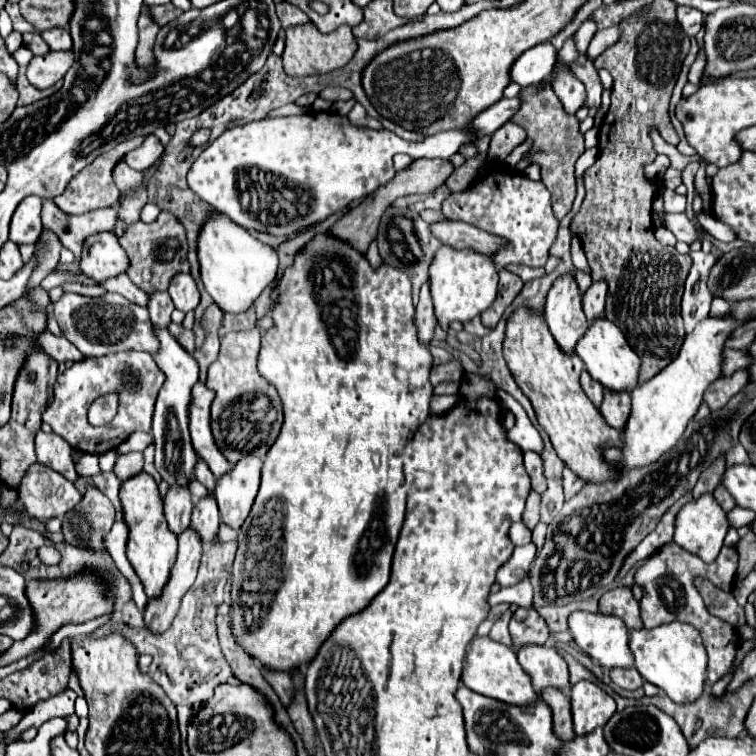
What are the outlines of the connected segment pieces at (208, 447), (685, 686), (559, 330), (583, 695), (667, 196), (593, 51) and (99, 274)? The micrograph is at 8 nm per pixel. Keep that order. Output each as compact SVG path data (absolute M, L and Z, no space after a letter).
M204 383L194 385L194 403L190 407L190 433L192 433L192 443L194 443L194 449L198 451L198 455L208 463L210 471L216 477L222 477L234 465L230 465L230 461L216 447L216 441L210 431L212 399L214 399L214 393Z
M670 623L654 629L632 631L630 649L642 679L660 687L674 703L692 703L702 697L706 685L708 655L702 645L702 637L698 631L694 631L694 627L684 623Z
M566 275L560 277L552 289L548 291L544 319L550 327L552 337L556 339L558 347L572 355L578 339L590 327L584 311L582 311L582 295L574 277Z
M578 681L572 685L570 699L576 735L586 735L596 727L604 727L616 711L614 699L590 681Z
M664 189L662 199L664 199L664 209L670 211L670 213L682 213L686 209L686 197L678 195L676 191Z
M608 27L608 29L600 29L596 35L594 35L594 39L590 41L590 47L588 47L588 55L592 57L592 59L596 59L604 49L608 49L610 45L614 45L614 43L618 43L618 39L620 39L620 35L622 35L622 31L620 31L620 27Z
M102 231L84 239L78 265L86 277L104 281L124 273L130 261L126 259L126 251L118 243L118 237L112 231Z

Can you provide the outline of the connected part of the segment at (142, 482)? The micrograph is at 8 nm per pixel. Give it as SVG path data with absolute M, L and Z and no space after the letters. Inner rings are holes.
M138 473L122 483L120 487L120 503L122 503L122 519L128 525L128 541L126 541L126 557L140 577L144 591L148 597L158 595L162 591L162 583L166 583L166 575L170 575L170 567L174 565L174 555L178 549L178 539L170 535L162 511L162 499L156 487L156 481L148 473Z

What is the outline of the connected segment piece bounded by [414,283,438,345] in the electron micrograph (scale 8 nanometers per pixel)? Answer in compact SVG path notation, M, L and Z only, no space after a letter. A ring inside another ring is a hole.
M428 283L420 289L420 301L416 305L416 313L414 313L414 325L418 329L418 341L422 345L428 345L434 337L434 327L436 327L436 317L434 317L434 309L430 303L430 287Z

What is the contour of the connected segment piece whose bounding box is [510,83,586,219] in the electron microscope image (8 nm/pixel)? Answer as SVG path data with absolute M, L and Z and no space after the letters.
M548 83L530 85L520 91L520 109L510 117L512 123L520 125L528 139L532 141L530 151L524 155L530 163L540 165L542 171L542 183L552 193L552 209L558 219L562 219L576 197L576 177L574 177L574 163L584 153L584 135L580 133L580 121L576 115L568 115L552 91Z

